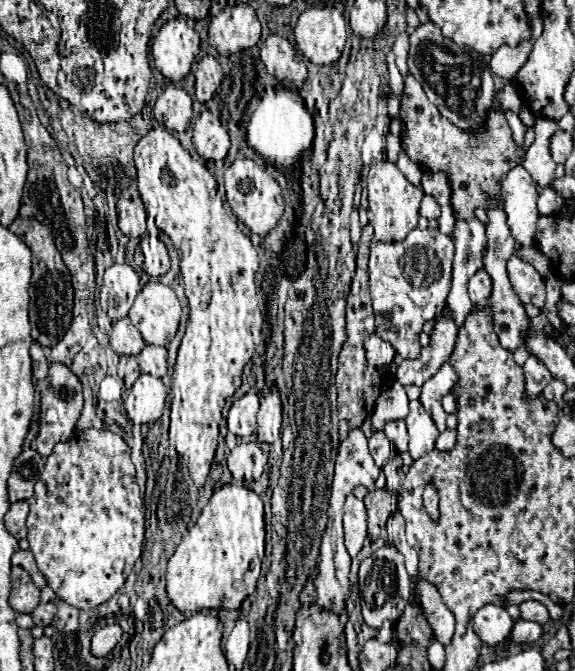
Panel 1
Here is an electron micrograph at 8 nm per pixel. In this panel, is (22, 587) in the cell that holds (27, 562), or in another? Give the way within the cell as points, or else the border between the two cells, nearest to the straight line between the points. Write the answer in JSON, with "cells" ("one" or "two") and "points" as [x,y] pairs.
{"cells":"two","points":[[12,566],[20,566],[23,570],[26,570],[33,579],[35,586],[40,589]]}

